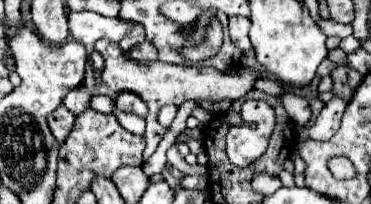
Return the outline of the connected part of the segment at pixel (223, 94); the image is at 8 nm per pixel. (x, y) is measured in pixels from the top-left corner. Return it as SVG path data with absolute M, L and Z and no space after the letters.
M97 41L95 49L103 55L105 59L105 69L103 69L103 83L115 91L121 89L129 89L135 91L137 95L141 95L145 99L148 106L148 115L145 119L145 139L147 139L147 147L143 151L143 159L149 159L159 141L163 139L165 131L157 121L157 111L165 105L165 103L173 103L173 105L181 105L187 99L209 99L209 101L235 101L243 95L247 95L251 89L255 89L255 81L261 77L253 67L237 67L229 73L219 73L213 67L183 67L183 65L171 65L171 63L163 63L163 61L153 61L153 63L137 63L133 61L127 53L123 53L117 45L113 45L111 41Z

